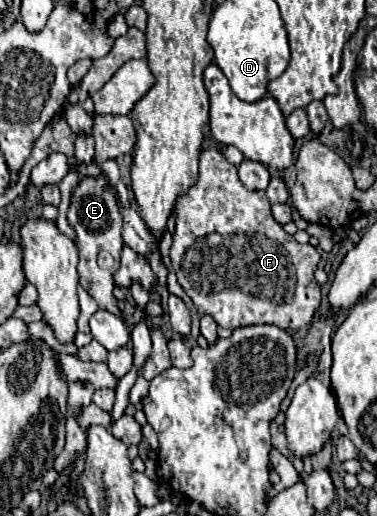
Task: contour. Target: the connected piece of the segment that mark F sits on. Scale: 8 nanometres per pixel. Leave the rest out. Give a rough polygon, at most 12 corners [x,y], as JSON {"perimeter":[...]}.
{"perimeter":[[217,149],[171,265],[219,327],[307,327],[319,253]]}

